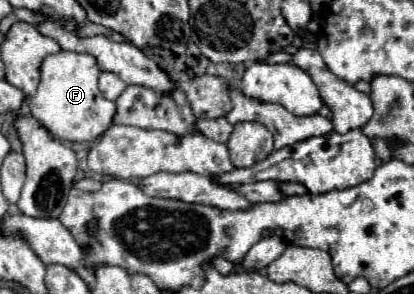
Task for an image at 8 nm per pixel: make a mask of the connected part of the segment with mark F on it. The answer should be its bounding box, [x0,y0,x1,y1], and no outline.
[31,52,115,142]

